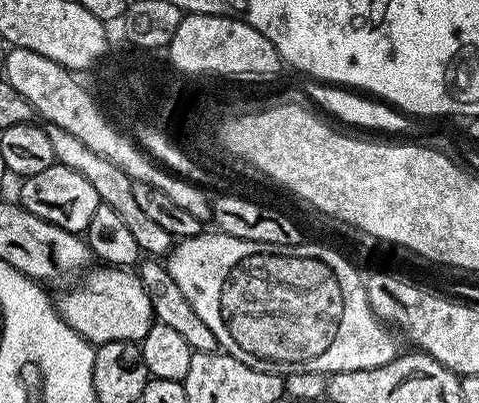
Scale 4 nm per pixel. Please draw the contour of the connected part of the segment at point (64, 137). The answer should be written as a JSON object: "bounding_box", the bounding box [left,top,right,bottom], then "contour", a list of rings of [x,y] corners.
{"bounding_box":[48,125,175,259],"contour":[[[49,125],[48,130],[51,139],[51,151],[55,151],[57,156],[56,164],[71,167],[71,171],[79,171],[79,175],[83,175],[83,179],[87,179],[87,183],[91,183],[91,187],[95,187],[101,204],[110,205],[115,207],[115,211],[119,211],[123,223],[127,223],[131,235],[135,235],[135,243],[139,243],[142,254],[153,259],[164,258],[169,250],[173,248],[175,238],[167,231],[163,231],[163,227],[159,227],[159,223],[154,223],[140,209],[139,202],[135,199],[133,181],[128,175],[123,171],[119,171],[119,167],[115,167],[115,163],[103,159],[103,155],[95,155],[95,151],[91,151],[91,147],[84,146],[79,139],[75,139],[75,135],[63,131],[63,127]]]}

